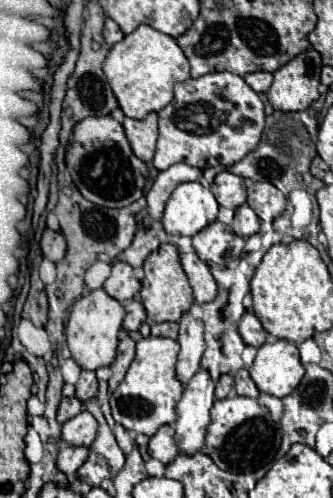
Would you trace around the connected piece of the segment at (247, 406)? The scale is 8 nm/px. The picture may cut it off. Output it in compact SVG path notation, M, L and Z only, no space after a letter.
M227 396L215 400L211 408L211 426L203 450L219 468L227 472L255 472L275 460L277 454L277 426L267 408L257 400L245 396Z

